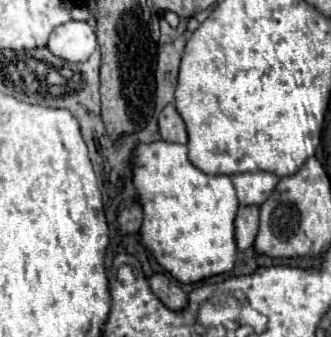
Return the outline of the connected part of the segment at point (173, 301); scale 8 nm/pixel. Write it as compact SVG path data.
M153 274L149 278L149 286L153 290L153 294L171 310L181 310L187 304L187 294L183 292L183 288L177 282L171 282L171 278L167 278L165 274Z

